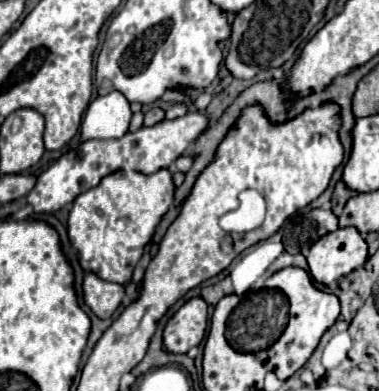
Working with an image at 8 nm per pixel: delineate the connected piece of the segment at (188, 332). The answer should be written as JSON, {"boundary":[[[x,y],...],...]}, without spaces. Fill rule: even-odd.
{"boundary":[[[193,297],[167,321],[163,329],[163,349],[169,353],[187,353],[203,341],[205,329],[207,303],[201,297]]]}

